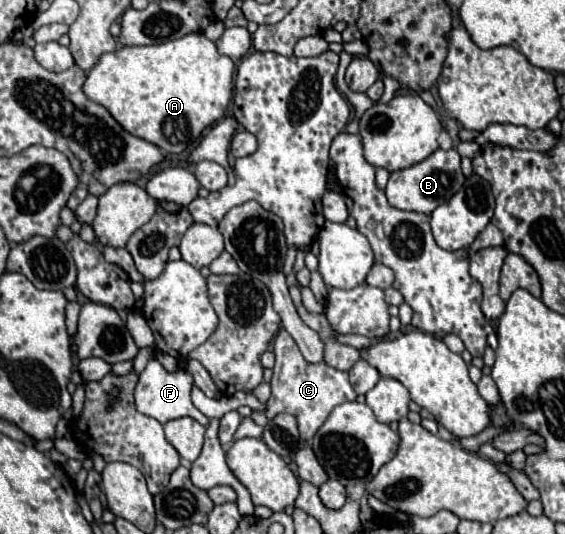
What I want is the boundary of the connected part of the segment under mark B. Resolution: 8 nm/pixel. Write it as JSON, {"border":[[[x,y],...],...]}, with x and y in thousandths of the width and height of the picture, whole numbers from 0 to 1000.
{"border":[[[772,281],[747,303],[722,311],[715,318],[701,318],[690,326],[683,345],[683,375],[690,386],[704,393],[729,393],[747,401],[765,401],[765,393],[786,378],[793,378],[821,345],[821,326],[814,315],[814,288],[796,281]]]}

